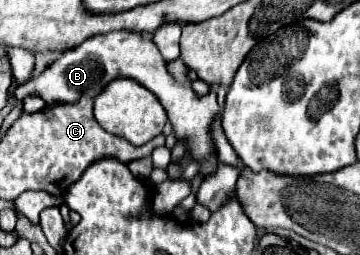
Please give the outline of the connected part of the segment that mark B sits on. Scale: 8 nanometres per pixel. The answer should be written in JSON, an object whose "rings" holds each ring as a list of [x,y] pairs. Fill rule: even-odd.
{"rings":[[[111,31],[111,33],[103,33],[103,35],[93,35],[87,41],[83,41],[81,45],[63,51],[63,55],[57,61],[53,61],[45,73],[51,73],[49,81],[45,77],[37,77],[37,79],[31,79],[31,81],[19,85],[17,91],[27,91],[27,97],[41,97],[47,105],[55,105],[55,103],[79,101],[79,97],[95,97],[101,93],[101,89],[109,81],[113,81],[117,77],[129,77],[129,79],[139,81],[143,87],[147,87],[151,93],[155,93],[155,97],[165,107],[177,139],[189,141],[189,151],[193,155],[193,159],[205,161],[199,173],[209,175],[215,171],[217,161],[209,161],[209,155],[215,151],[215,147],[211,143],[209,125],[211,125],[213,117],[219,113],[217,95],[211,89],[209,95],[199,99],[199,97],[195,97],[193,89],[177,85],[173,81],[173,77],[169,75],[167,63],[163,61],[163,57],[161,57],[159,49],[155,47],[155,43],[151,41],[151,37],[145,37],[135,31]]]}

